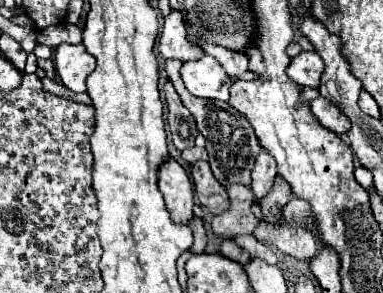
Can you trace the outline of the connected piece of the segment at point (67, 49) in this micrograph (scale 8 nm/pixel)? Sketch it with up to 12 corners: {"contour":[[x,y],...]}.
{"contour":[[83,44],[55,48],[55,70],[69,90],[85,92],[95,58]]}

